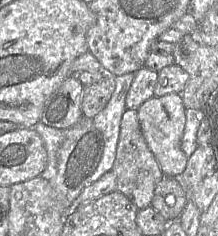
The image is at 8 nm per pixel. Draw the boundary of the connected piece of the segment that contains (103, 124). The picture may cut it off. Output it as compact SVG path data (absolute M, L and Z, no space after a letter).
M134 73L114 78L115 88L105 108L93 118L95 128L104 140L102 158L91 177L91 183L98 180L113 167L119 140L120 124L126 110L125 98L134 79Z

